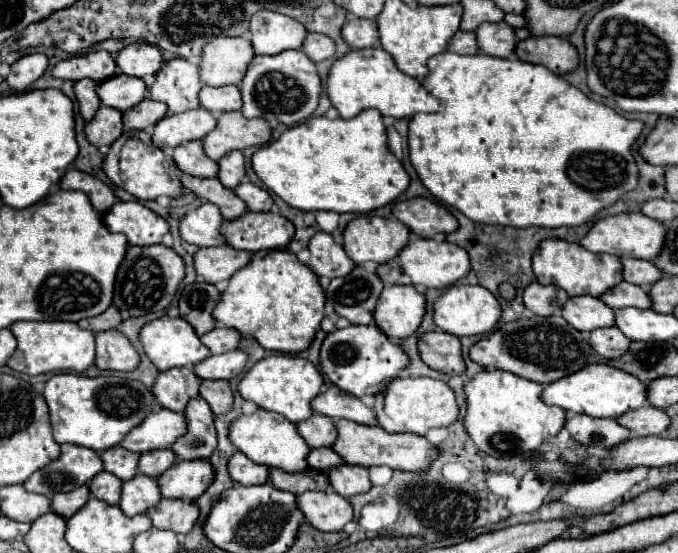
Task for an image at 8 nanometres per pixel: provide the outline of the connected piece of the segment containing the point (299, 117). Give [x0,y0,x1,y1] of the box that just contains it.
[240,51,322,125]

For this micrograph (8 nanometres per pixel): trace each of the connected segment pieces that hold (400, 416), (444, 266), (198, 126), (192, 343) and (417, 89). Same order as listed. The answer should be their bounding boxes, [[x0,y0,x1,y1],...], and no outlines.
[[374,377,458,435],[398,237,470,289],[152,109,216,149],[140,315,210,371],[326,47,442,119]]

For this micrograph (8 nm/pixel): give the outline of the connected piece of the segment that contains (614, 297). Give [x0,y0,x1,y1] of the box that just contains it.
[598,281,650,309]

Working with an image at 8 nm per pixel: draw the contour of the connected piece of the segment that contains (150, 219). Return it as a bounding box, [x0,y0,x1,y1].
[102,201,168,247]

